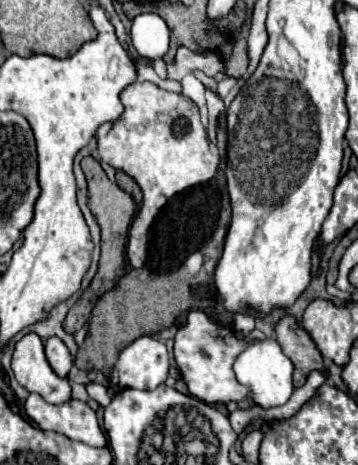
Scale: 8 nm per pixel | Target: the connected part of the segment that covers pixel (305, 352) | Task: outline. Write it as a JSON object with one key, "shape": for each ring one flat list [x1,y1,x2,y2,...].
{"shape":[[284,316,276,326,276,340,282,346,284,354,294,364,294,386,300,388,312,370,320,370,328,376,324,366,322,354,318,352,316,344,308,336,308,332,294,322,292,316]]}

